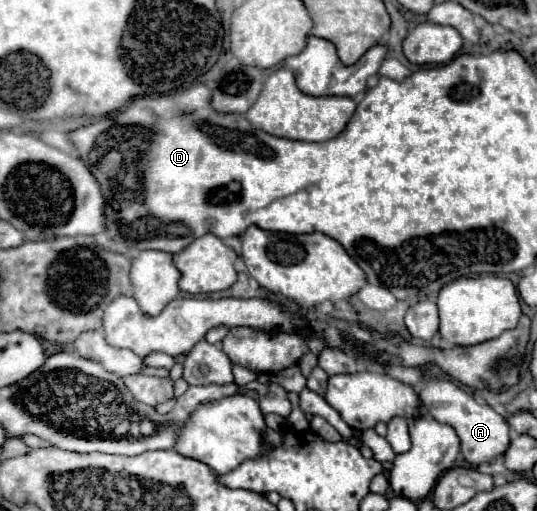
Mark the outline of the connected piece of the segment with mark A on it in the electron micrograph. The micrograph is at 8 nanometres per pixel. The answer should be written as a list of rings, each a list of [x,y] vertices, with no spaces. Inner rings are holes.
[[[424,374],[422,380],[424,380],[424,388],[418,392],[418,400],[422,408],[428,414],[432,414],[432,418],[436,418],[438,422],[446,422],[456,430],[462,446],[462,456],[468,464],[478,466],[506,452],[506,446],[510,444],[510,428],[494,408],[490,408],[488,404],[480,404],[470,392],[458,388],[450,380],[436,378],[430,374]]]

